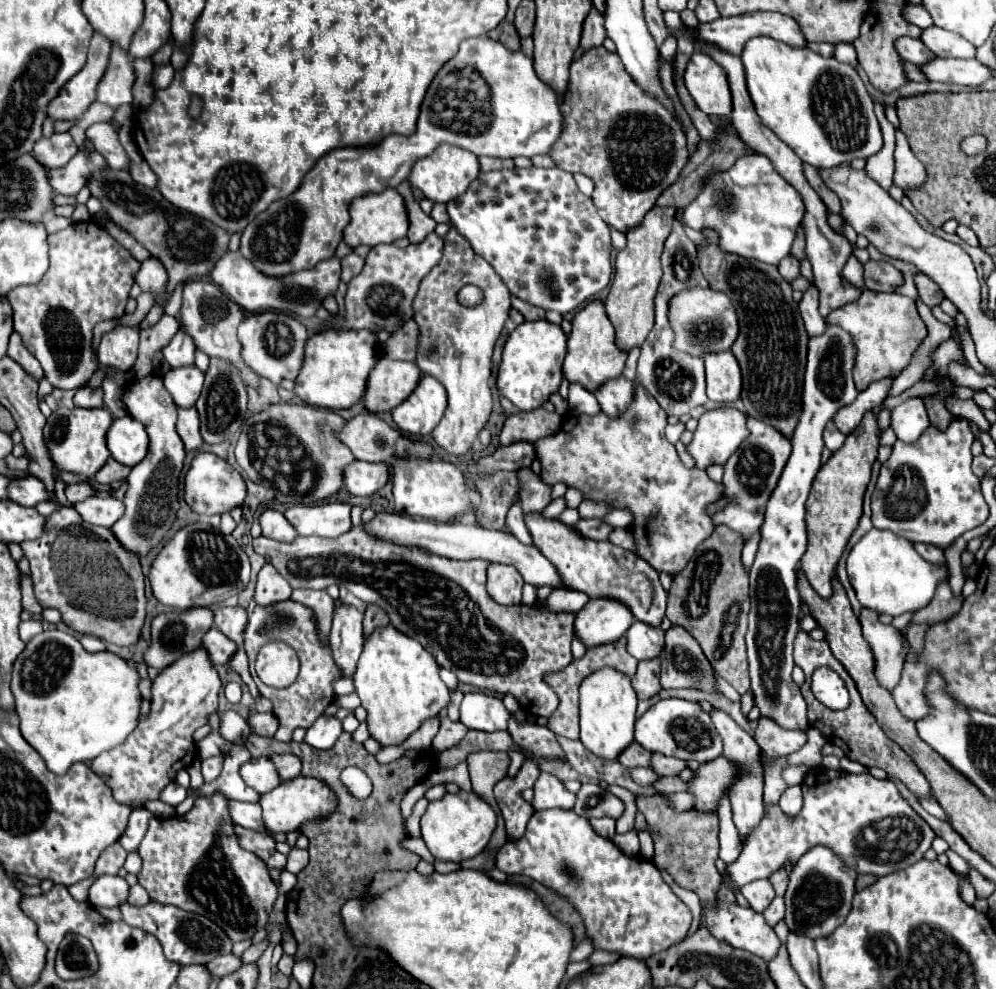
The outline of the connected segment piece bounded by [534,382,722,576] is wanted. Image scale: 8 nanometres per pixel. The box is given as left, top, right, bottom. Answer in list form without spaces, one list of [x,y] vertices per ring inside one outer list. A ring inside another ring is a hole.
[[[634,382],[634,398],[628,410],[620,412],[620,416],[608,418],[604,412],[598,412],[596,416],[588,414],[572,414],[562,420],[560,432],[536,440],[534,448],[540,452],[540,464],[542,464],[542,480],[550,486],[556,482],[564,482],[568,486],[576,486],[584,492],[584,498],[588,500],[602,500],[612,504],[614,508],[628,508],[634,514],[632,532],[636,538],[636,554],[640,554],[644,560],[648,560],[658,572],[676,574],[680,572],[686,562],[692,558],[696,546],[706,540],[712,530],[712,518],[706,514],[706,506],[716,502],[722,492],[722,484],[716,484],[708,478],[706,470],[700,468],[686,468],[682,460],[676,454],[674,444],[670,444],[664,436],[666,428],[666,412],[640,388],[638,382]]]

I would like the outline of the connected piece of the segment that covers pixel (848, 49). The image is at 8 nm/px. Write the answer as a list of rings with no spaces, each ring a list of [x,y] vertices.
[[[836,44],[836,52],[834,52],[834,58],[838,62],[844,62],[844,64],[850,64],[850,66],[858,66],[858,58],[856,58],[856,50],[852,44]]]

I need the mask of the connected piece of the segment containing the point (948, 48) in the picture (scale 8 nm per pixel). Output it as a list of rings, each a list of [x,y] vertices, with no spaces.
[[[938,26],[926,28],[920,40],[940,58],[974,58],[976,56],[976,46],[968,44],[968,40],[964,40],[960,34],[948,32]]]

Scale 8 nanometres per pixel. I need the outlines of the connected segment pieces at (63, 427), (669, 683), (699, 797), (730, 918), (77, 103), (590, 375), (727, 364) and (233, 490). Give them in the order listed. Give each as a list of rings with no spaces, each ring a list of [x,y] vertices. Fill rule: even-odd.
[[[106,408],[96,410],[54,410],[44,426],[44,442],[52,456],[52,462],[58,470],[68,470],[84,478],[94,478],[94,474],[102,468],[102,464],[110,458],[106,448],[106,432],[112,424],[112,414]]]
[[[672,626],[666,630],[666,644],[660,652],[660,662],[662,662],[662,672],[660,672],[660,684],[662,688],[698,688],[704,692],[718,692],[716,690],[716,672],[708,658],[704,656],[702,648],[698,642],[682,628],[682,626]]]
[[[724,756],[702,764],[696,770],[696,778],[690,782],[690,792],[696,796],[694,808],[714,812],[718,808],[720,794],[734,782],[738,770]]]
[[[718,902],[716,910],[712,906],[708,906],[706,912],[706,926],[710,928],[710,932],[716,938],[726,938],[726,942],[730,942],[734,948],[742,948],[742,950],[750,950],[752,954],[764,958],[764,960],[772,960],[778,954],[778,948],[782,946],[780,938],[776,936],[774,928],[766,924],[764,916],[754,912],[752,908],[742,908],[738,904],[726,904],[726,902]]]
[[[94,34],[86,66],[60,88],[56,100],[48,104],[48,118],[52,120],[78,120],[86,108],[96,100],[96,84],[102,78],[112,44],[100,34]]]
[[[600,300],[588,302],[572,320],[572,334],[568,338],[568,352],[564,360],[564,376],[568,382],[580,382],[586,390],[594,392],[602,382],[622,374],[628,354],[616,344],[616,330],[606,316]]]
[[[710,352],[704,356],[708,398],[714,402],[736,402],[742,392],[742,372],[732,352]]]
[[[198,452],[192,462],[190,470],[184,478],[184,500],[196,514],[224,514],[230,512],[234,506],[240,506],[246,496],[246,486],[242,476],[222,458],[212,452]]]

